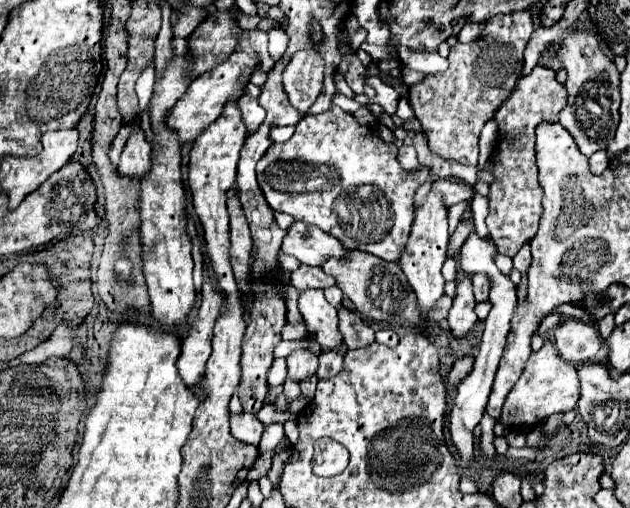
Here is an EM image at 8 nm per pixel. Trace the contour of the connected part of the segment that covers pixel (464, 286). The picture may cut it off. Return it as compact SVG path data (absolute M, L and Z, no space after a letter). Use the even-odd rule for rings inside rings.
M463 277L457 283L457 295L453 299L453 307L447 317L451 337L463 339L471 333L471 329L477 321L473 307L475 307L475 299L473 299L473 289L471 289L471 277Z

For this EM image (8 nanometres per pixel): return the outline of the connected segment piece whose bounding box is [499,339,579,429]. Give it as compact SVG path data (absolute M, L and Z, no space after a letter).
M545 339L543 347L529 357L529 363L525 365L523 375L509 391L501 417L499 417L499 423L509 425L509 429L535 427L553 413L573 411L575 403L577 403L577 395L579 395L579 379L577 379L575 363L565 361L557 353L555 343L551 339Z

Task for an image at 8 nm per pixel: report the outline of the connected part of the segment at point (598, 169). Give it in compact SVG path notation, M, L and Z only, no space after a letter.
M597 151L591 159L589 159L589 171L593 173L593 175L599 175L599 173L603 173L607 169L607 155L605 155L605 151Z

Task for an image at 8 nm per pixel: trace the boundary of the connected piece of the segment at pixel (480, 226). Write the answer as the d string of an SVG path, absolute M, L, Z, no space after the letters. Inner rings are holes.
M473 189L473 197L475 199L471 199L471 213L473 213L474 229L480 237L487 237L489 231L485 227L485 217L489 213L489 201L487 201L487 197L479 195L475 189Z

